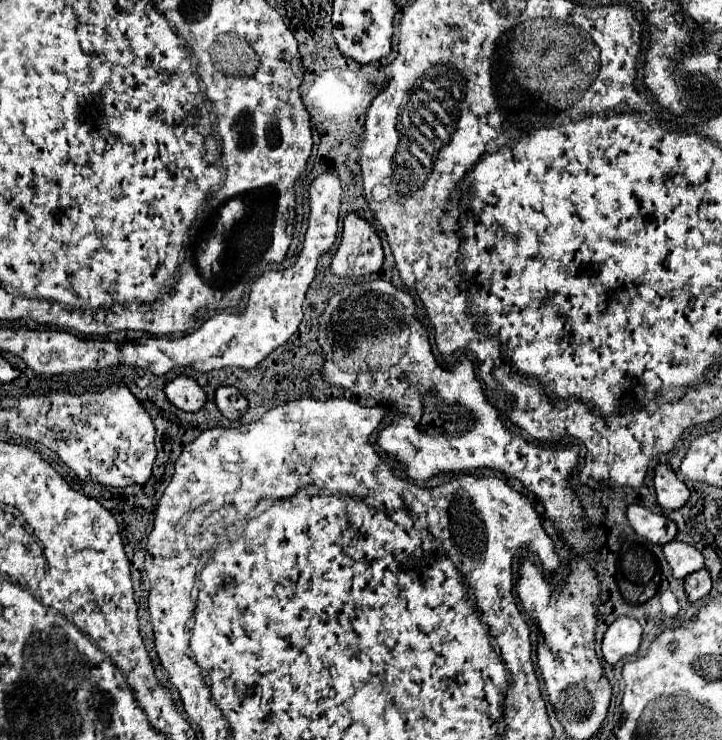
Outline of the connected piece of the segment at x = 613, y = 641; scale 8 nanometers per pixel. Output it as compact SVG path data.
M618 617L604 633L602 641L604 661L614 665L626 655L634 655L640 647L640 639L642 639L640 623L634 617Z

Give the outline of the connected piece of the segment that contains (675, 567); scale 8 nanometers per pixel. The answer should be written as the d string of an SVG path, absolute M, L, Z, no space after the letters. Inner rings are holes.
M670 541L664 545L664 555L668 559L668 565L672 567L672 573L676 579L684 579L686 575L704 569L704 557L702 553L682 541Z

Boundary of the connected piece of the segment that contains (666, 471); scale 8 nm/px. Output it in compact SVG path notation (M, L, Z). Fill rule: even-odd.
M658 463L654 467L654 489L658 495L660 507L670 511L680 509L690 497L688 487L684 485L684 481L676 477L676 473L670 469L668 463Z

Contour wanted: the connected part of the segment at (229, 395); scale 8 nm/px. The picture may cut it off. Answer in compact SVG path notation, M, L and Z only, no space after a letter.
M220 387L216 391L216 405L220 413L230 421L240 419L248 409L248 401L236 387Z

